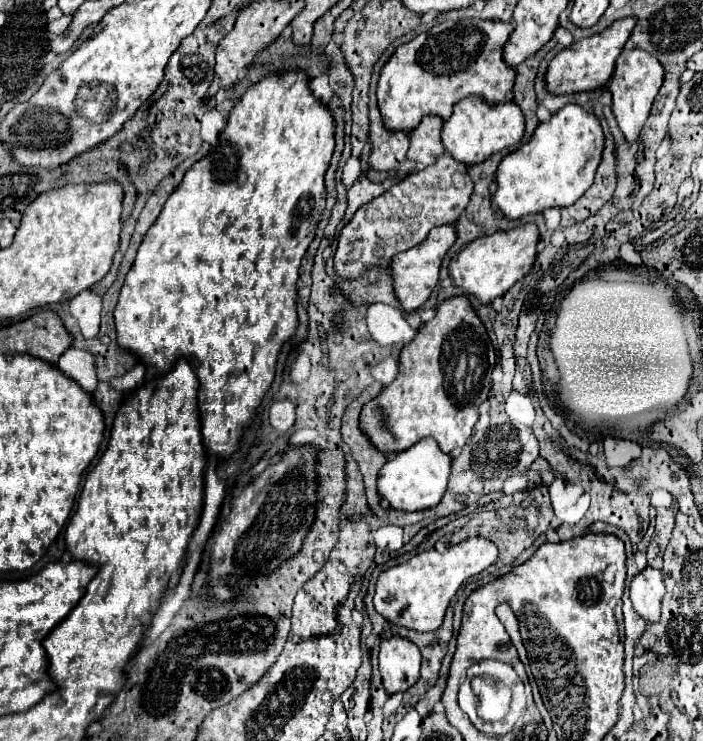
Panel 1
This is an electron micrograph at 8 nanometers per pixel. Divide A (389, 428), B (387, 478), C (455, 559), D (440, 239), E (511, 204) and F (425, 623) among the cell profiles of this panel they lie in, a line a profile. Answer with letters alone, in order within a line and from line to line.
A
B
C F
D
E

